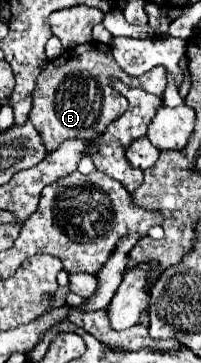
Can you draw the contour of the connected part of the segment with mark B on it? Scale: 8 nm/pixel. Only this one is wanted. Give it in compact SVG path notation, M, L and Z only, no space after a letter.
M90 41L90 43L64 51L58 59L48 63L44 73L40 73L40 77L36 79L36 89L34 89L34 105L32 105L30 123L40 133L46 153L56 151L60 143L66 139L86 139L86 141L96 139L100 133L104 133L104 129L116 117L124 113L124 109L128 107L128 101L122 93L110 87L110 79L118 79L124 85L140 87L146 93L152 93L158 97L164 97L164 89L167 86L166 69L160 65L140 77L126 75L120 69L120 65L114 61L108 45Z

